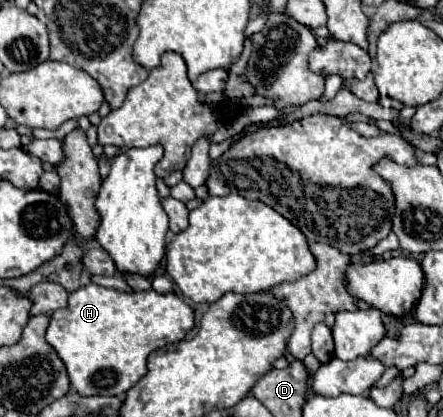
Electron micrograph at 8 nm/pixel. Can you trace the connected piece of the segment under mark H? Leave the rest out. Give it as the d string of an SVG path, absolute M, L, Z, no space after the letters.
M87 284L69 294L67 308L51 314L51 324L47 328L47 342L57 350L65 368L69 372L71 388L83 396L103 394L103 396L123 396L147 374L147 358L157 348L177 344L195 326L195 310L177 292L159 294L153 288L141 292L119 292L115 288L103 288L97 284Z

